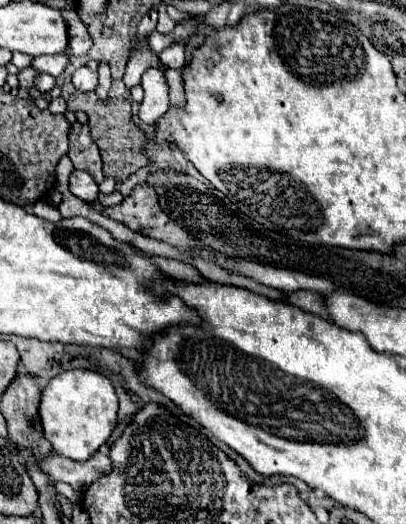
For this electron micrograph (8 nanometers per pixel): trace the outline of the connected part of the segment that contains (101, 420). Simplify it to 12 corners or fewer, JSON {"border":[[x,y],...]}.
{"border":[[56,375],[38,411],[52,453],[86,461],[118,423],[108,377]]}

